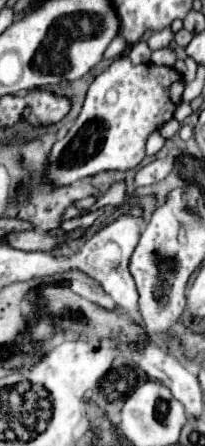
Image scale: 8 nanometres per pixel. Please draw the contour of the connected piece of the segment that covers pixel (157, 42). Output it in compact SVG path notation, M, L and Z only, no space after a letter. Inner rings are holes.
M167 27L167 29L161 29L161 31L153 33L153 35L149 37L147 45L149 45L151 51L157 51L157 49L165 49L165 47L169 47L171 39L173 39L173 33L171 33L171 29Z

